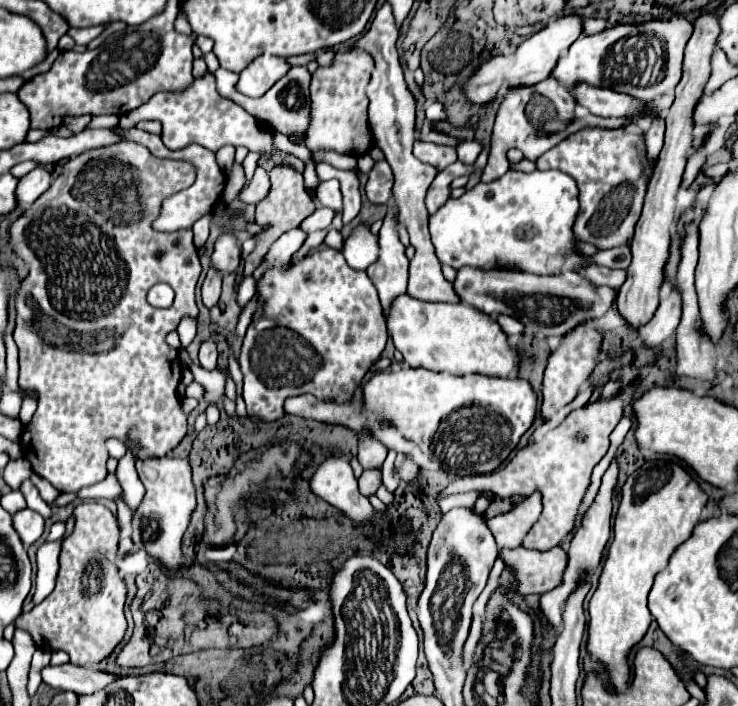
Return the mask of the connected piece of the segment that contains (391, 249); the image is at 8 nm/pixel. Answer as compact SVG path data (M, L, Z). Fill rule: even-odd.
M389 208L383 220L383 228L379 232L381 256L373 266L367 268L367 274L379 292L383 308L389 308L393 298L397 298L407 290L407 276L409 276L407 274L409 260L405 256L405 246L399 242L395 220L397 212Z

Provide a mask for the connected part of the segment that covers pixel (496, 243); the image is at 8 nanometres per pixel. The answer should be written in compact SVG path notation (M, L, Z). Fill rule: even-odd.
M507 170L501 178L485 184L479 182L471 190L467 190L461 198L449 198L445 206L441 206L429 218L431 242L435 246L435 254L441 264L461 268L461 266L501 266L501 268L517 268L529 274L555 276L575 272L581 278L587 278L595 286L619 288L625 282L625 270L611 270L605 266L597 266L589 262L589 256L577 252L577 242L573 232L573 224L579 212L577 186L569 174L559 170L533 170L519 172Z

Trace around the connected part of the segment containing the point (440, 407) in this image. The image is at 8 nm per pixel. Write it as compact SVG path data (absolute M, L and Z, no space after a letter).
M405 368L405 370L397 370L397 372L379 372L375 374L365 386L363 386L363 414L369 418L369 420L375 420L379 426L391 426L395 428L405 440L413 442L419 446L419 450L433 462L439 462L441 468L445 472L451 472L455 470L457 476L469 476L469 474L489 474L493 472L495 468L501 466L503 460L507 460L507 456L515 450L519 438L525 434L525 430L533 424L533 418L537 414L537 396L531 388L531 384L527 380L521 380L521 378L489 378L489 376L479 376L479 374L467 374L467 376L453 376L453 374L447 374L447 372L431 372L431 370L425 370L425 368Z

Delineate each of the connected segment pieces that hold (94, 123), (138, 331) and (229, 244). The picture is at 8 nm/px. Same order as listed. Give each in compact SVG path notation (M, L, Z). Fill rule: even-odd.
M100 115L92 117L90 124L87 126L87 129L114 128L118 125L119 117L117 115Z
M117 142L117 144L103 146L103 148L87 150L79 156L69 158L63 164L59 176L49 186L49 190L43 196L39 196L37 202L31 204L31 208L27 208L9 228L11 250L15 250L29 268L27 278L23 278L23 282L19 282L17 292L15 292L15 310L17 310L15 336L17 336L17 348L19 348L19 386L33 388L33 390L39 392L39 408L33 414L31 422L27 426L23 426L19 444L21 444L21 450L23 450L23 458L29 460L33 472L39 474L41 478L45 478L59 492L79 492L85 486L91 486L91 484L105 480L105 476L107 476L105 464L107 464L107 458L109 458L107 448L105 448L107 438L125 440L127 434L135 428L141 434L149 436L149 448L143 448L139 452L139 458L151 458L151 456L161 458L167 452L171 452L181 442L181 438L187 434L187 416L183 414L181 404L179 404L179 396L177 396L177 386L181 382L183 366L179 362L179 352L165 342L165 336L171 330L177 328L179 320L185 314L197 316L195 284L197 284L197 278L201 274L201 264L199 264L197 248L193 244L193 232L191 230L179 230L179 232L171 232L171 234L155 232L151 228L151 222L157 218L157 214L161 210L161 202L167 196L173 196L179 190L189 188L195 182L195 176L197 176L195 166L191 166L189 162L159 160L135 142ZM155 252L163 252L163 256L157 258ZM157 282L165 282L175 290L175 300L169 308L153 308L147 302L147 292Z
M221 234L215 244L215 252L211 256L211 266L217 272L229 274L235 272L239 264L241 264L241 248L237 246L237 238L233 234Z

